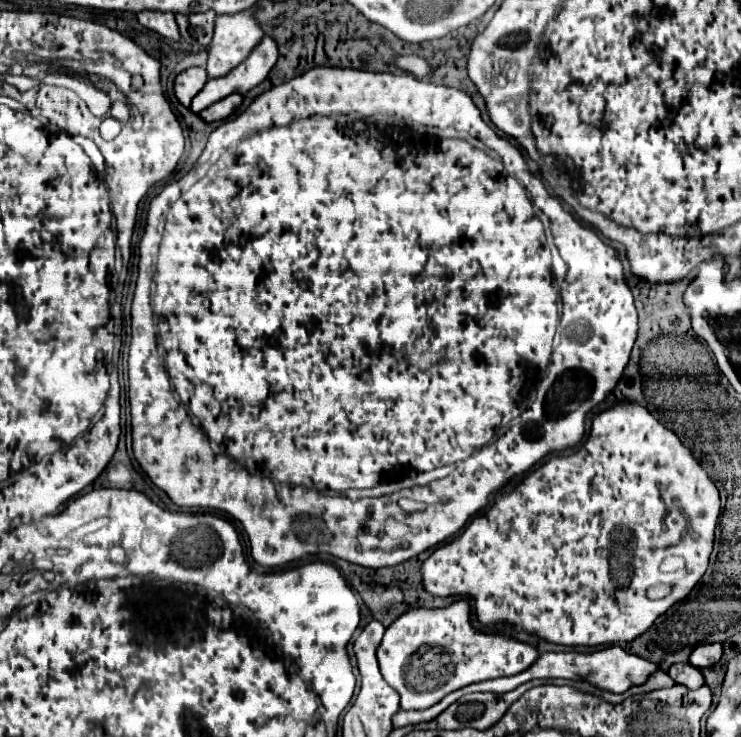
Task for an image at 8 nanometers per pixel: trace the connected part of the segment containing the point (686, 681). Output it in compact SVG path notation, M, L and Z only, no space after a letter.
M676 663L668 669L668 675L678 683L678 685L684 685L688 689L700 689L704 685L704 677L702 673L688 665L688 663Z

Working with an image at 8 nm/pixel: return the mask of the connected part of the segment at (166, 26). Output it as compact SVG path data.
M140 11L136 17L144 27L148 27L148 29L152 29L172 41L180 39L174 15L170 11Z

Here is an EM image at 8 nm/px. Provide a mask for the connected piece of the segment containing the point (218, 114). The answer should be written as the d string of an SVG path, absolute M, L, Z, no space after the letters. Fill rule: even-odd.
M232 93L228 95L226 99L220 99L218 103L206 107L204 111L200 111L200 117L206 121L206 123L214 123L214 121L224 121L228 119L236 107L242 103L242 95L240 93Z

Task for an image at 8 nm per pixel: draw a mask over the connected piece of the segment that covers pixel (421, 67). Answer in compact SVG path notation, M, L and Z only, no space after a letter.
M398 55L398 57L394 57L394 65L396 65L398 69L408 71L408 73L418 75L418 77L430 73L428 63L426 63L422 57L418 57L418 55Z

